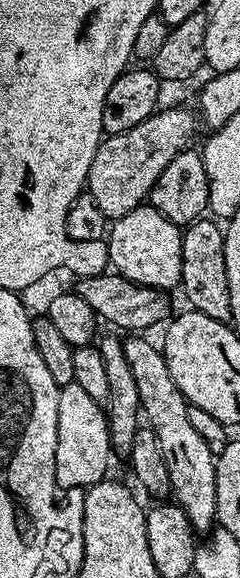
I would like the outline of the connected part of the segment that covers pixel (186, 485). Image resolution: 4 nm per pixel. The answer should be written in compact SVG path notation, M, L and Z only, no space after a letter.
M130 335L124 341L124 355L128 359L128 367L132 367L132 375L136 375L136 387L140 390L142 412L160 439L168 467L168 479L171 480L173 504L179 505L184 515L188 515L195 534L206 535L215 528L218 519L216 454L210 450L208 443L204 443L203 437L196 432L196 427L192 427L192 422L188 419L190 405L180 387L176 387L161 348L142 337L145 336Z

